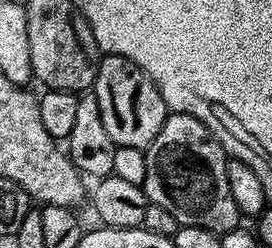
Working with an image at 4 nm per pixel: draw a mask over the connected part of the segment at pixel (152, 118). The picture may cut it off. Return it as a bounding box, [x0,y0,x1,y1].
[92,55,167,150]

